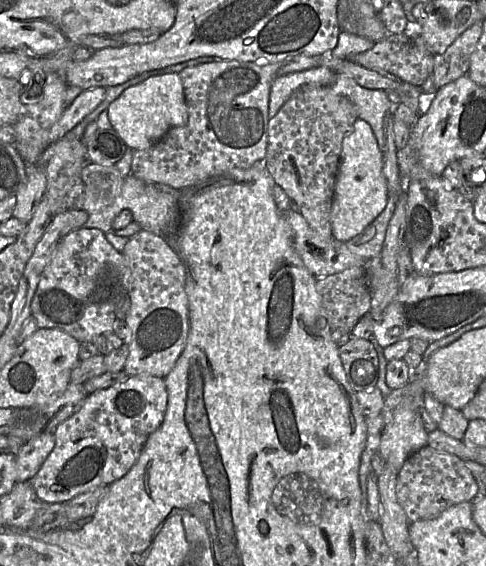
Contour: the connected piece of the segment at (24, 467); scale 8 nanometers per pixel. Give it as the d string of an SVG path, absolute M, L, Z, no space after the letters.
M40 433L24 443L16 455L16 482L30 481L52 452L55 433Z

